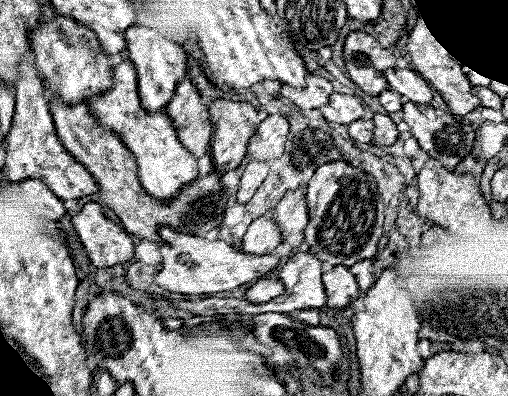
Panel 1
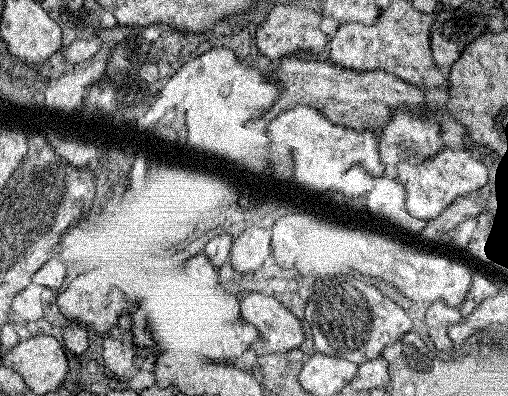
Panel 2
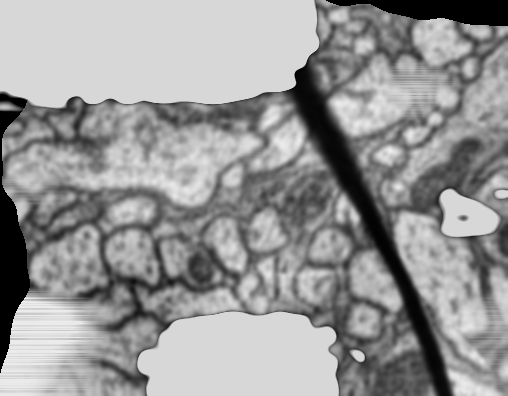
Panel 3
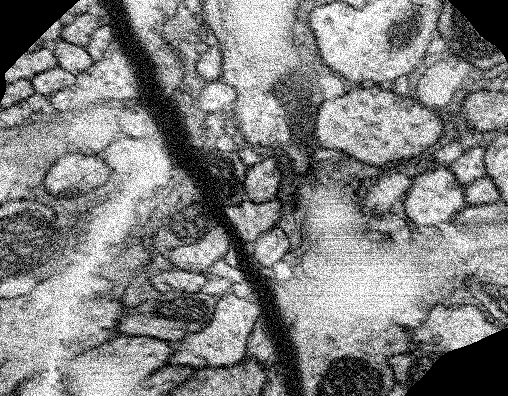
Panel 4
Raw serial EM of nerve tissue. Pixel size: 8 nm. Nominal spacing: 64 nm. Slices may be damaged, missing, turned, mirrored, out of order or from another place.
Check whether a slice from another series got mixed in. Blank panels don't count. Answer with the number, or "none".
none

